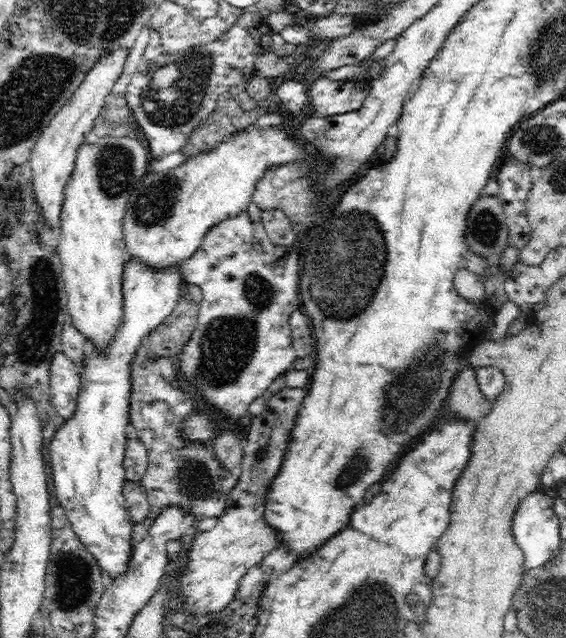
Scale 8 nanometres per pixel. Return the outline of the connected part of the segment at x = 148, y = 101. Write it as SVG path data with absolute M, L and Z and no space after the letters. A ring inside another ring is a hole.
M244 12L242 18L220 38L193 50L188 50L181 56L169 54L161 45L159 35L156 32L151 34L143 53L143 68L139 68L140 72L137 70L132 75L125 93L127 106L130 107L131 120L133 124L142 128L149 142L147 155L150 161L153 159L160 160L172 152L181 151L188 137L192 134L192 130L214 111L219 92L227 92L233 100L241 105L245 112L258 106L257 101L248 94L247 84L256 74L255 62L258 56L270 53L272 50L271 38L273 34L273 30L267 25L266 18L263 18L259 12Z

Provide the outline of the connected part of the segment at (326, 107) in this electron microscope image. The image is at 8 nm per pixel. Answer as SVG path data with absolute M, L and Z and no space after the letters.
M323 77L311 84L308 93L310 110L318 116L336 116L358 110L367 96L352 78L334 81Z

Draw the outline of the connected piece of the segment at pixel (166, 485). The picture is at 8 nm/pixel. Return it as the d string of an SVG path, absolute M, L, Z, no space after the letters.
M143 349L137 353L130 366L130 383L132 383L132 396L130 396L130 432L131 436L144 443L148 455L148 467L144 476L139 481L149 500L149 514L142 522L135 523L132 529L131 545L142 542L148 534L160 510L164 506L179 506L182 510L194 515L197 522L204 518L218 518L226 508L226 500L230 490L238 482L238 473L229 471L217 460L212 445L184 439L182 435L182 422L196 410L194 395L191 396L181 387L177 367L170 363L167 358L151 358L143 354Z

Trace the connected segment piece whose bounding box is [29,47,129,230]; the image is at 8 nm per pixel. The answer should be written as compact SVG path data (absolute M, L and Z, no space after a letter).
M122 47L100 58L100 62L96 62L90 74L83 78L84 82L80 82L80 86L68 95L64 106L50 119L32 149L29 163L32 169L34 195L44 213L46 223L58 230L61 228L64 190L74 170L79 148L86 144L85 136L92 130L98 115L103 113L106 96L112 92L112 86L120 78L128 53L127 48Z

